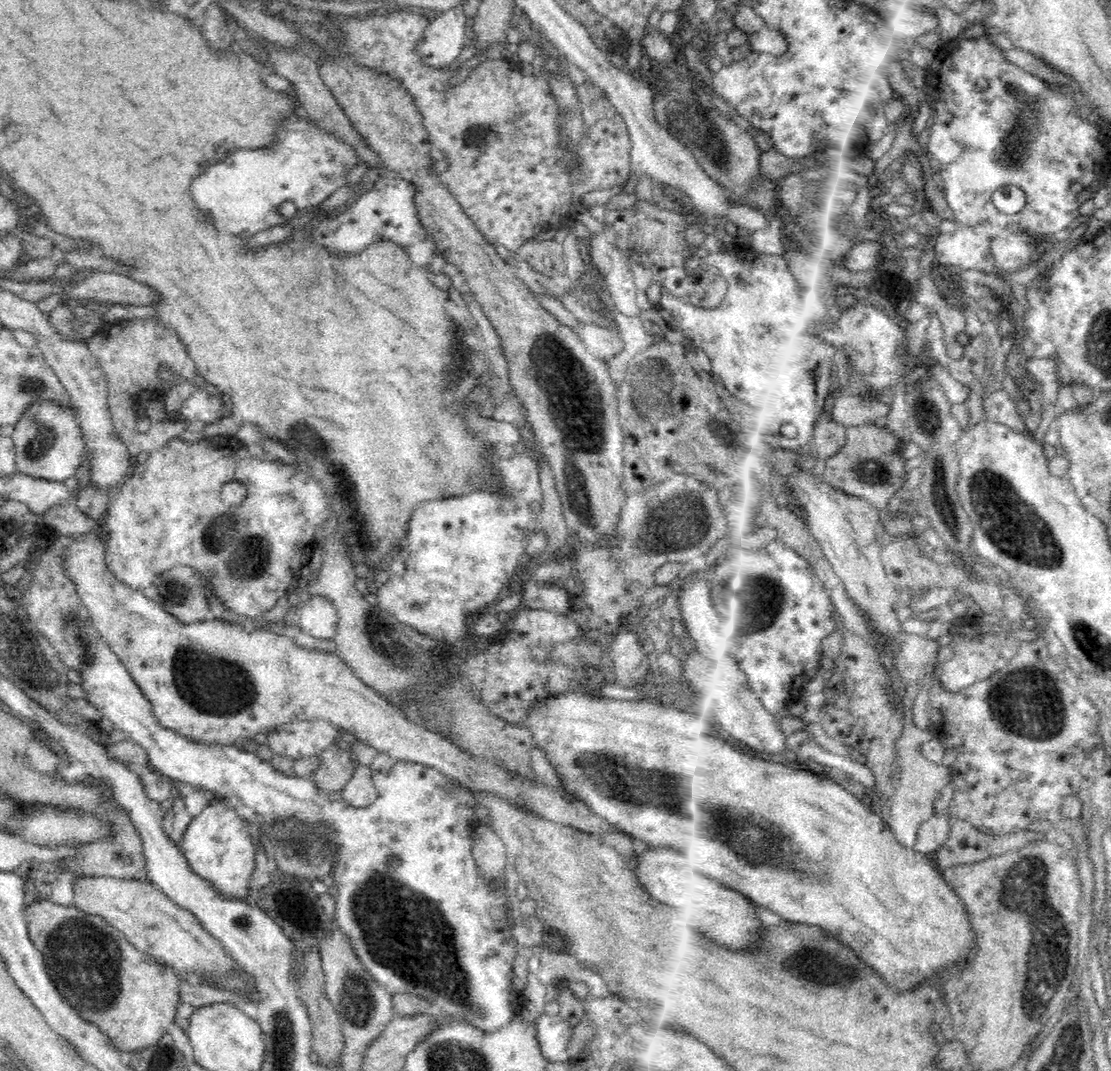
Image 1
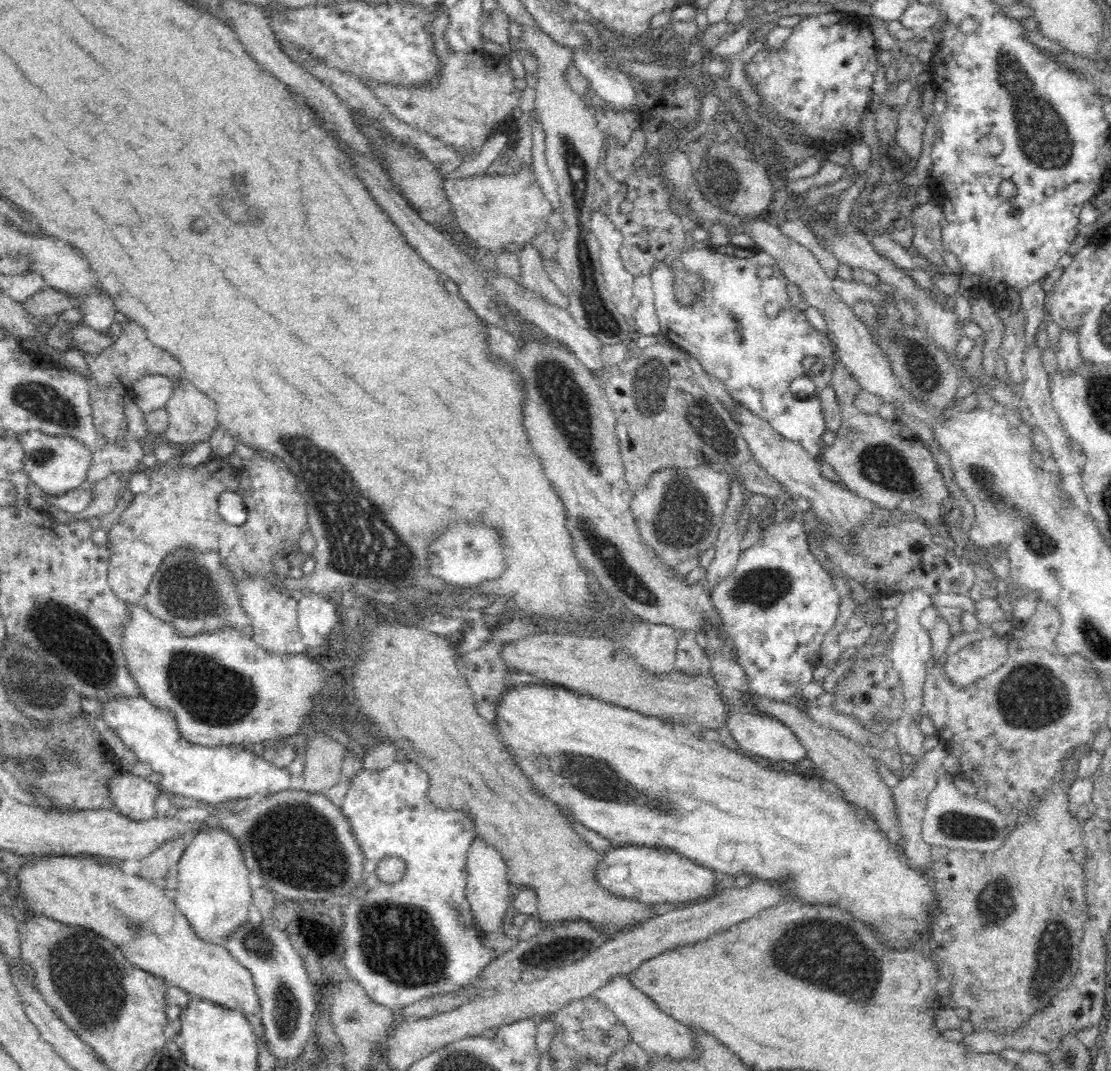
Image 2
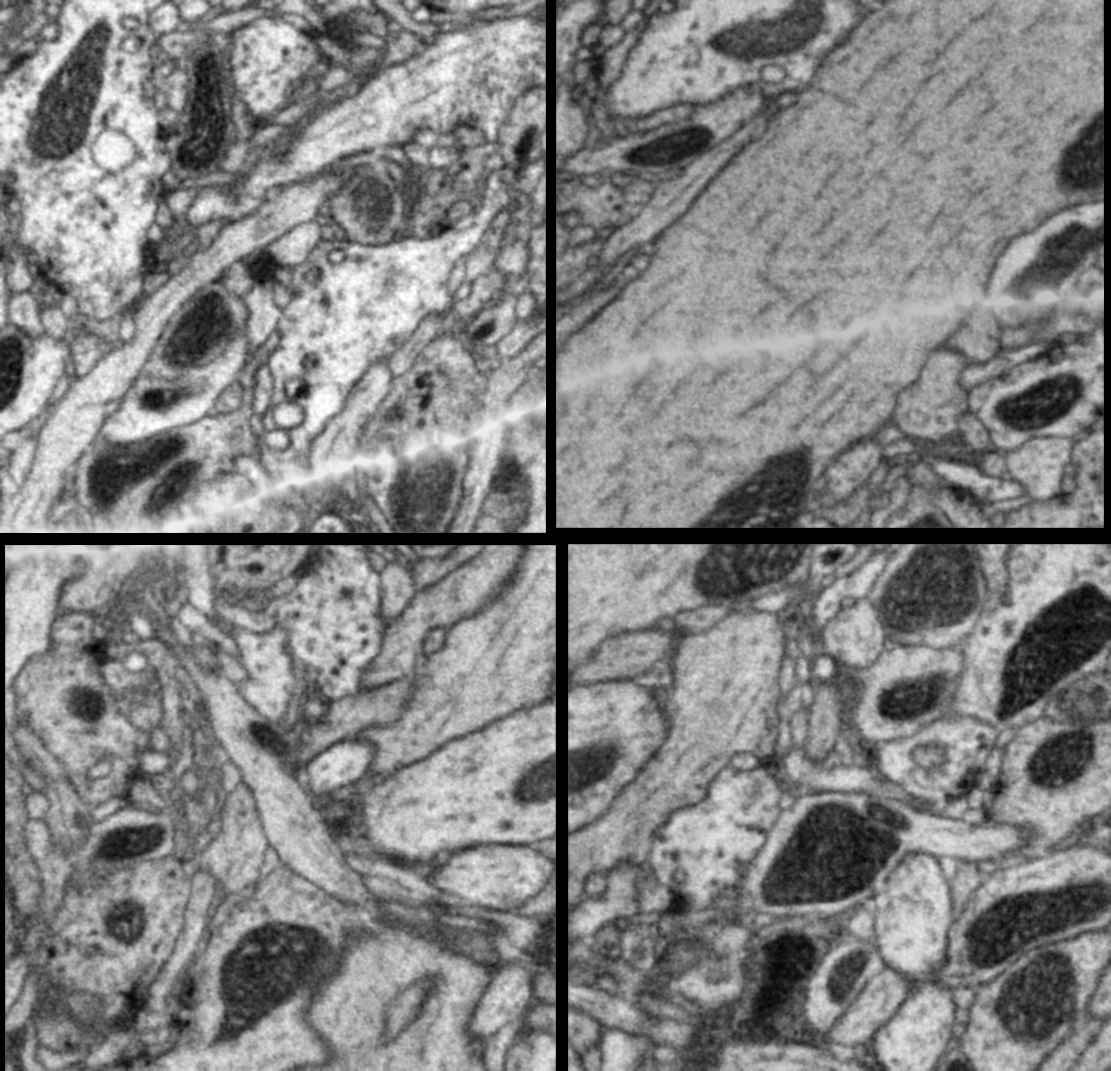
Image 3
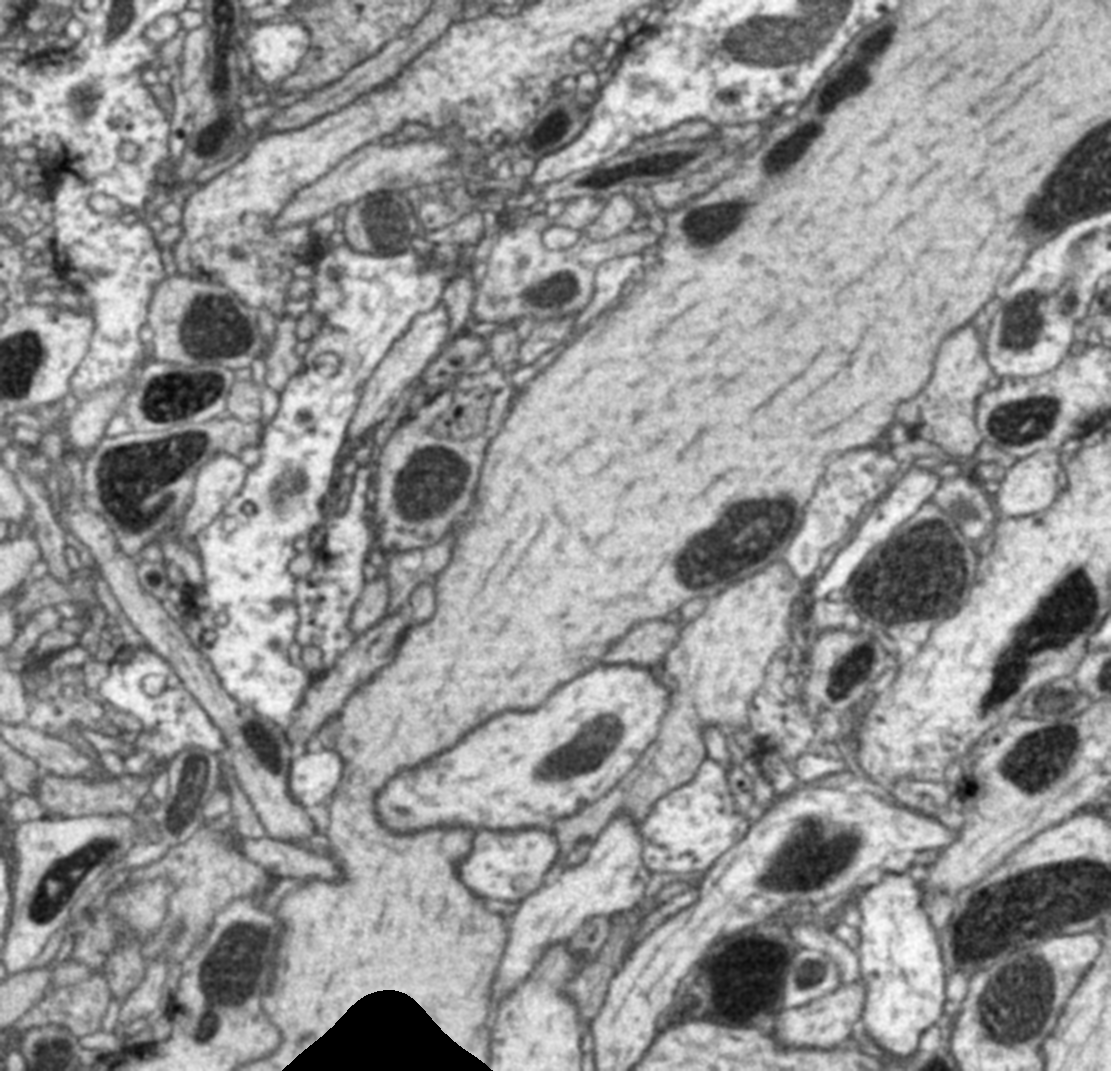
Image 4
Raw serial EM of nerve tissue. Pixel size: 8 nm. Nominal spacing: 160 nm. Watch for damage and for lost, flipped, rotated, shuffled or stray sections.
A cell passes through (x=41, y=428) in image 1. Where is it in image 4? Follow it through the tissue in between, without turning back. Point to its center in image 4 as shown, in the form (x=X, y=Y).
(x=1031, y=486)

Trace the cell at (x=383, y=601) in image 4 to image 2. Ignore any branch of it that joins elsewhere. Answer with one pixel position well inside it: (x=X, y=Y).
(x=726, y=549)

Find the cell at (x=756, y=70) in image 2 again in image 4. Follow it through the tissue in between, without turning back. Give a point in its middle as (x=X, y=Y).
(x=274, y=47)

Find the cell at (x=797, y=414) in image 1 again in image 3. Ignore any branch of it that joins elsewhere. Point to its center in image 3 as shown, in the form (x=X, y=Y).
(x=378, y=296)

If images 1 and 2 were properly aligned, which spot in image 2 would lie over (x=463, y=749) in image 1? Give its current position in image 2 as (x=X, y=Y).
(x=461, y=757)

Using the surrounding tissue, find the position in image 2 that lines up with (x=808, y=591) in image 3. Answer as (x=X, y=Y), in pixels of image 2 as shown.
(x=319, y=584)

